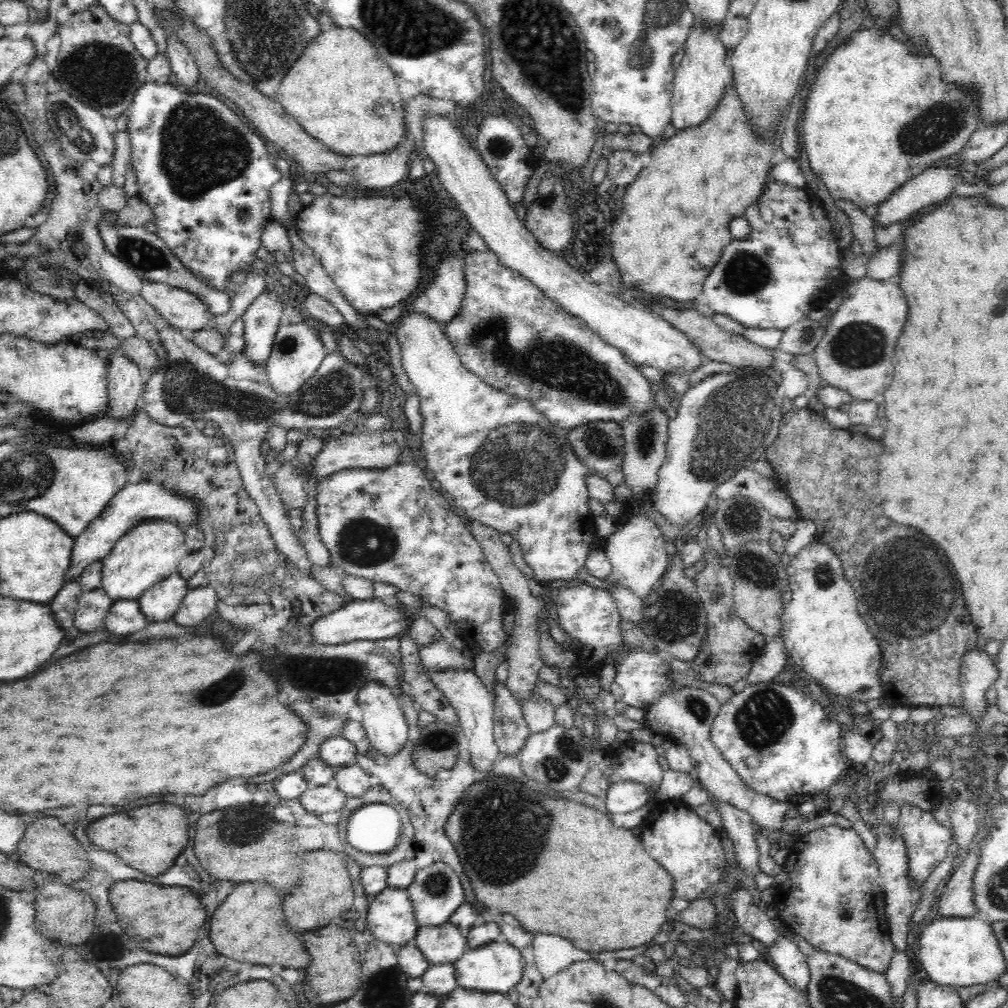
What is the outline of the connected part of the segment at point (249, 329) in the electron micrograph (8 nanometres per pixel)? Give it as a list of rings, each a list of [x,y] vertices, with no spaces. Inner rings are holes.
[[[269,284],[240,316],[245,324],[247,357],[254,364],[265,364],[278,330],[280,316],[282,316],[282,301],[278,293],[271,290]]]

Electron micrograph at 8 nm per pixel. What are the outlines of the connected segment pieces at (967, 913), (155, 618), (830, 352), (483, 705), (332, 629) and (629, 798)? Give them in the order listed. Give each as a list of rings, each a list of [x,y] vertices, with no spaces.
[[[979,847],[968,851],[968,857],[960,868],[948,878],[939,896],[942,917],[972,917],[977,911],[974,905],[974,874],[980,866]]]
[[[178,573],[167,576],[164,580],[148,588],[138,598],[140,612],[148,622],[164,622],[170,620],[181,605],[189,588],[186,579]]]
[[[864,275],[855,281],[848,281],[843,299],[837,310],[826,321],[826,331],[811,354],[816,363],[823,385],[843,389],[853,400],[879,400],[892,380],[892,354],[902,326],[906,322],[906,298],[898,288],[899,275],[876,280]]]
[[[428,669],[427,675],[431,683],[443,694],[449,703],[455,708],[456,714],[461,724],[461,730],[464,731],[468,739],[468,750],[470,761],[476,769],[490,774],[493,772],[493,764],[499,754],[499,748],[495,744],[493,731],[494,724],[494,699],[493,695],[488,692],[484,682],[472,670],[438,670]]]
[[[380,599],[367,602],[352,601],[338,610],[315,618],[312,624],[309,624],[309,633],[311,639],[322,646],[338,646],[354,640],[380,640],[380,638],[400,636],[406,632],[410,623],[401,610],[387,601]]]
[[[616,782],[608,788],[606,807],[612,814],[624,814],[642,808],[656,798],[655,794],[642,783]]]

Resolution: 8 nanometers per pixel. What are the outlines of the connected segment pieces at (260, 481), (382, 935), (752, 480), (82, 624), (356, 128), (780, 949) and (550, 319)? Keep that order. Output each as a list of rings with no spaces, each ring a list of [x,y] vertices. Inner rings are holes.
[[[149,308],[150,321],[156,323],[158,333],[162,337],[162,343],[166,347],[166,357],[160,362],[158,370],[147,375],[142,394],[138,398],[134,412],[122,418],[100,418],[94,422],[89,422],[80,426],[80,428],[67,429],[67,433],[75,439],[80,440],[81,443],[88,446],[101,447],[111,446],[112,443],[121,436],[121,433],[131,423],[133,416],[139,412],[145,412],[154,422],[162,425],[176,427],[178,424],[188,420],[189,422],[202,418],[202,420],[213,420],[219,424],[219,435],[226,437],[233,446],[239,472],[241,473],[241,480],[244,486],[244,491],[248,493],[250,501],[256,505],[259,510],[262,521],[268,527],[271,537],[275,542],[275,547],[280,554],[284,554],[285,559],[292,566],[298,570],[303,571],[304,574],[312,577],[312,561],[308,557],[306,547],[302,545],[303,537],[297,532],[296,526],[289,519],[285,505],[281,502],[280,496],[277,494],[272,480],[265,476],[264,468],[265,462],[261,457],[259,451],[259,443],[264,438],[265,432],[270,422],[275,422],[284,426],[284,428],[299,429],[299,428],[338,428],[340,424],[348,422],[348,420],[355,419],[360,413],[360,404],[364,400],[364,387],[362,380],[369,376],[365,368],[352,363],[352,361],[342,356],[340,352],[326,352],[322,362],[318,365],[315,373],[299,388],[294,394],[288,396],[278,395],[273,392],[270,385],[266,382],[264,384],[254,383],[244,379],[234,379],[228,373],[228,368],[225,363],[219,363],[215,355],[202,350],[196,346],[193,341],[187,341],[180,333],[176,332],[155,309]]]
[[[386,887],[382,892],[372,896],[373,899],[367,908],[367,929],[372,938],[382,943],[392,945],[395,950],[415,939],[415,932],[419,929],[413,913],[413,904],[410,902],[407,889]]]
[[[743,469],[732,479],[715,489],[719,502],[731,500],[736,495],[754,498],[772,517],[778,520],[798,521],[798,509],[781,490],[774,490],[774,479],[762,476],[756,470]]]
[[[102,587],[84,593],[73,614],[76,628],[82,632],[98,630],[104,624],[104,616],[107,615],[113,602]]]
[[[333,25],[332,28],[316,34],[286,72],[276,99],[282,105],[284,113],[295,119],[308,135],[347,157],[388,152],[397,148],[404,140],[403,100],[395,74],[390,65],[381,60],[376,48],[365,36],[352,28]]]
[[[780,935],[780,938],[768,948],[766,957],[771,958],[771,965],[774,964],[776,973],[791,986],[797,986],[805,991],[810,982],[810,971],[804,954],[798,946],[787,936]]]
[[[470,250],[463,259],[464,272],[463,279],[465,280],[465,293],[458,309],[457,315],[449,320],[446,326],[446,335],[454,345],[454,351],[458,353],[462,366],[479,376],[486,384],[492,388],[507,394],[515,396],[520,400],[525,400],[530,403],[531,408],[539,412],[544,418],[556,428],[569,431],[571,428],[576,428],[578,425],[586,424],[595,420],[616,421],[619,423],[624,420],[631,412],[641,413],[649,409],[652,404],[652,391],[648,387],[646,377],[640,372],[640,368],[630,362],[622,351],[614,348],[611,344],[605,343],[595,332],[591,331],[582,319],[571,316],[563,309],[560,309],[554,301],[546,298],[546,295],[530,280],[524,278],[519,272],[512,271],[510,268],[505,268],[498,260],[493,250]]]

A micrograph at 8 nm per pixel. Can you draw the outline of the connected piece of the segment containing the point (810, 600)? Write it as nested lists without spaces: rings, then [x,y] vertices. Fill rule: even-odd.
[[[812,541],[798,549],[785,564],[787,586],[792,592],[792,600],[785,604],[780,622],[789,662],[800,666],[812,680],[819,683],[833,699],[842,701],[846,696],[854,700],[878,700],[882,697],[883,688],[879,679],[881,652],[870,629],[858,614],[855,591],[846,580],[843,564],[826,543]]]

